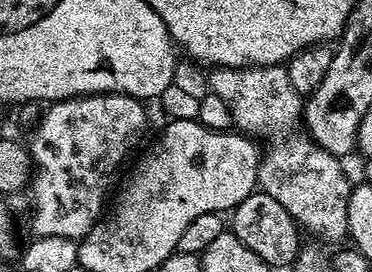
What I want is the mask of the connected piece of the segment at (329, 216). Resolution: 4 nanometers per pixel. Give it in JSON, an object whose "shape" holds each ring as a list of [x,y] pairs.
{"shape":[[[251,65],[245,69],[222,69],[219,67],[213,68],[212,73],[208,77],[207,88],[214,94],[218,95],[218,99],[222,99],[222,103],[226,103],[226,107],[230,107],[230,115],[232,116],[232,124],[239,132],[253,138],[261,139],[265,137],[266,140],[272,141],[268,146],[264,145],[262,149],[262,156],[260,159],[260,170],[258,171],[258,189],[259,192],[270,195],[270,199],[275,199],[277,203],[282,203],[282,207],[286,207],[286,211],[290,211],[290,215],[295,219],[296,224],[300,226],[301,230],[312,233],[321,233],[328,241],[345,240],[348,237],[348,204],[350,203],[350,195],[354,188],[353,182],[348,182],[348,177],[344,174],[341,158],[335,157],[330,151],[326,151],[316,141],[308,136],[307,132],[299,131],[295,133],[292,128],[295,125],[299,126],[302,121],[302,114],[304,111],[304,101],[302,95],[298,91],[294,91],[294,86],[290,84],[290,75],[284,65]]]}

